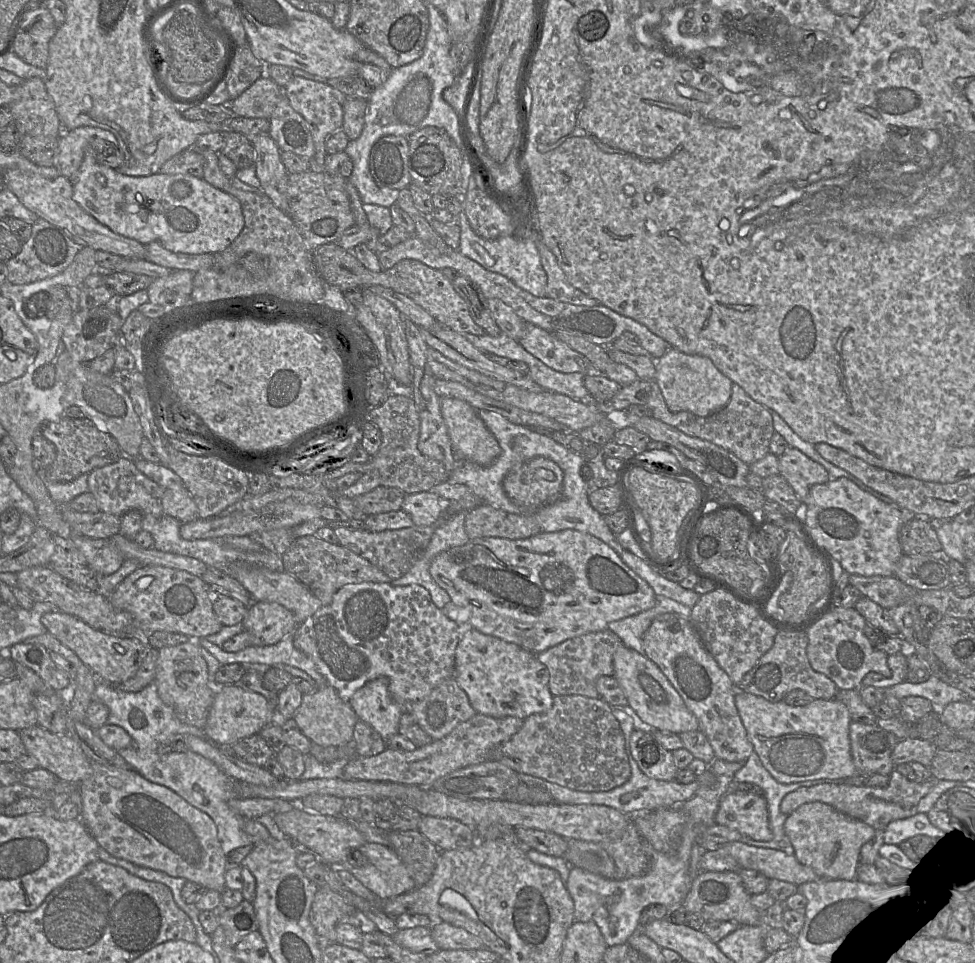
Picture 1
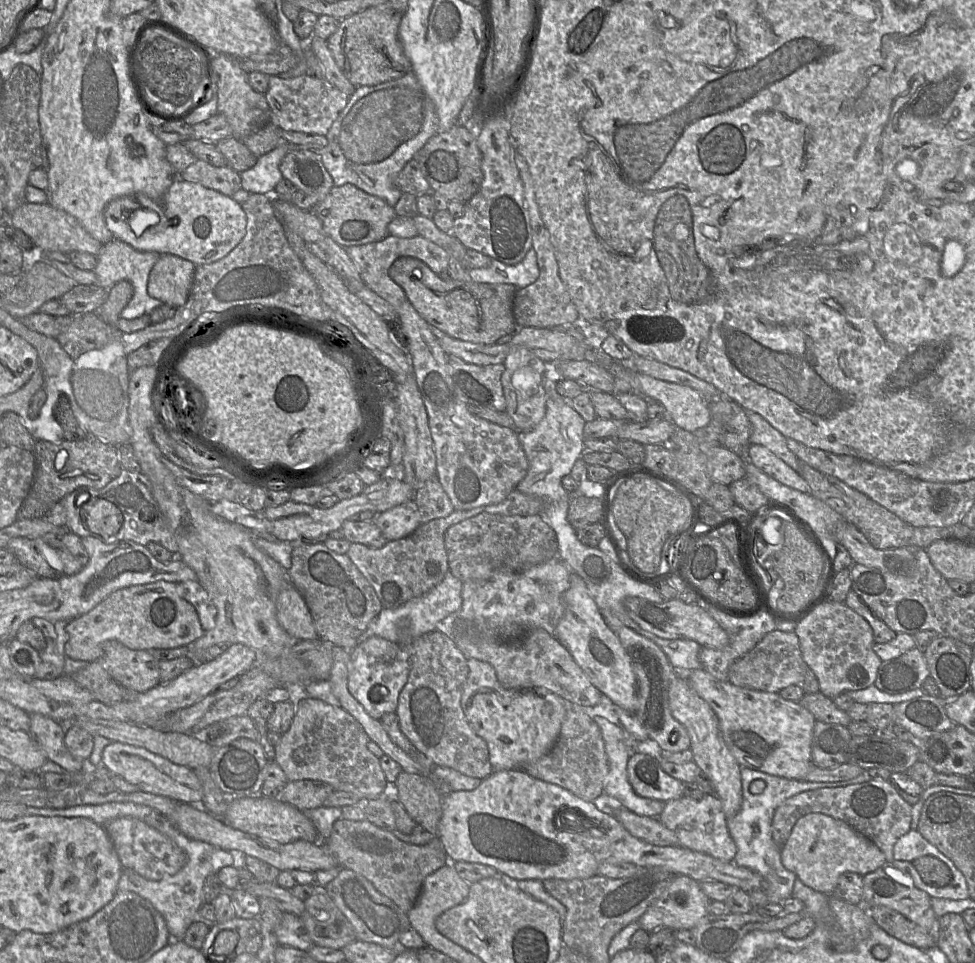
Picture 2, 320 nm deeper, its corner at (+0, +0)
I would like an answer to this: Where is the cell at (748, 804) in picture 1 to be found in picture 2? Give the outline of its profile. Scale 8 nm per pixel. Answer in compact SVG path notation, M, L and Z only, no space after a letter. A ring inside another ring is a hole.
M714 793L704 795L699 800L685 796L670 800L665 803L658 820L675 834L677 846L708 854L724 862L733 862L737 848L729 834L721 802Z

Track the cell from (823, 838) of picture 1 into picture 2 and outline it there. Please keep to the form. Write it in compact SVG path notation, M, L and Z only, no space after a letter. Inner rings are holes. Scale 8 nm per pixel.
M810 813L799 818L780 850L783 866L814 891L830 895L838 878L845 872L864 876L887 863L884 853L868 838L847 823L821 813Z

